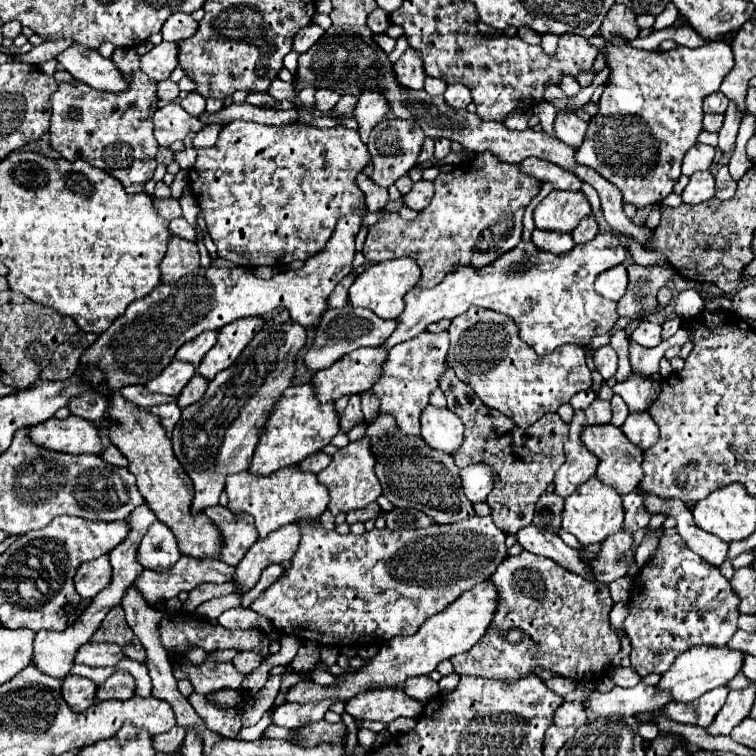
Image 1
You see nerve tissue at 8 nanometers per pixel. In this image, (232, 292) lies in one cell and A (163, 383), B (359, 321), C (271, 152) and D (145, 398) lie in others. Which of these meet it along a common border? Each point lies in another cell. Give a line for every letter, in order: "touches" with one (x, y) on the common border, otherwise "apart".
A: touches (160, 372)
B: touches (321, 319)
C: touches (332, 232)
D: touches (133, 384)

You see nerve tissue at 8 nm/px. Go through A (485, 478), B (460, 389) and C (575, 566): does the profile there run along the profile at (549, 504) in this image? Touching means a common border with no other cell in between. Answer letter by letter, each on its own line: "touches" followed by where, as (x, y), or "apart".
A: apart
B: touches (535, 507)
C: touches (543, 528)

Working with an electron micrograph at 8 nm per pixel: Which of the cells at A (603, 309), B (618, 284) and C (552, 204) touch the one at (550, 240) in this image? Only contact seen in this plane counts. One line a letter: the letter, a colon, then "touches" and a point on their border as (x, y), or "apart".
A: touches (548, 251)
B: apart
C: touches (547, 230)

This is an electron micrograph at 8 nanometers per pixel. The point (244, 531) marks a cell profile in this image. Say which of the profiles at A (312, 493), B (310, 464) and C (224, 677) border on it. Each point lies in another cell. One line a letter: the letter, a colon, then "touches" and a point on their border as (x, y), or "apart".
A: touches (246, 514)
B: apart
C: apart

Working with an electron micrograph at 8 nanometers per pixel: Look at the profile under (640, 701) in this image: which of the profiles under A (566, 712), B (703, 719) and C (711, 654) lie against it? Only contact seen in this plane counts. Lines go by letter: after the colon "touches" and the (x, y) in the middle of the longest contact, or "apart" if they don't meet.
A: touches (585, 708)
B: touches (662, 708)
C: touches (664, 692)

